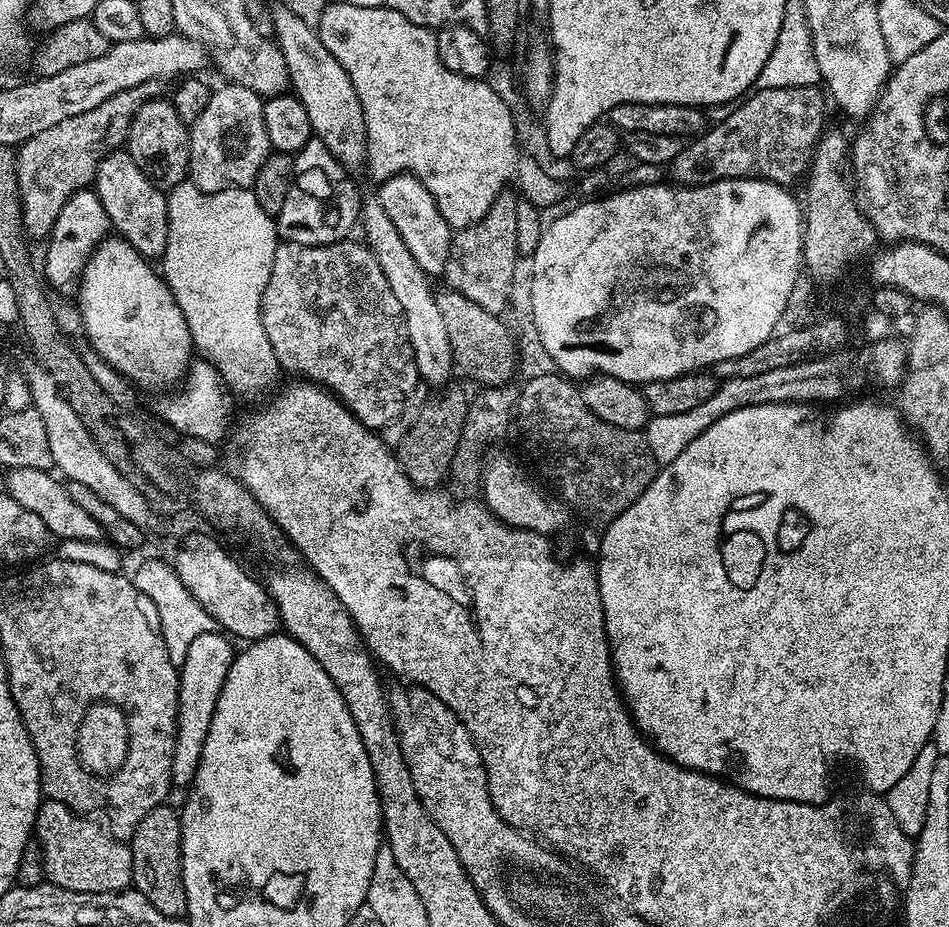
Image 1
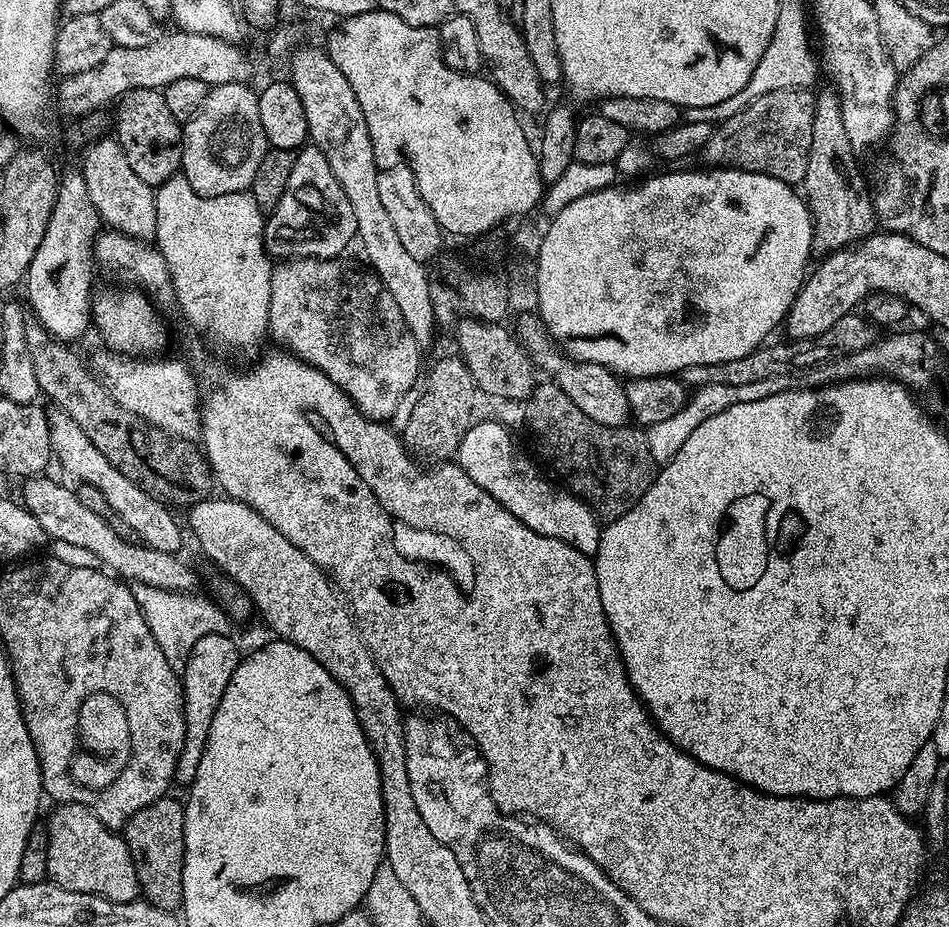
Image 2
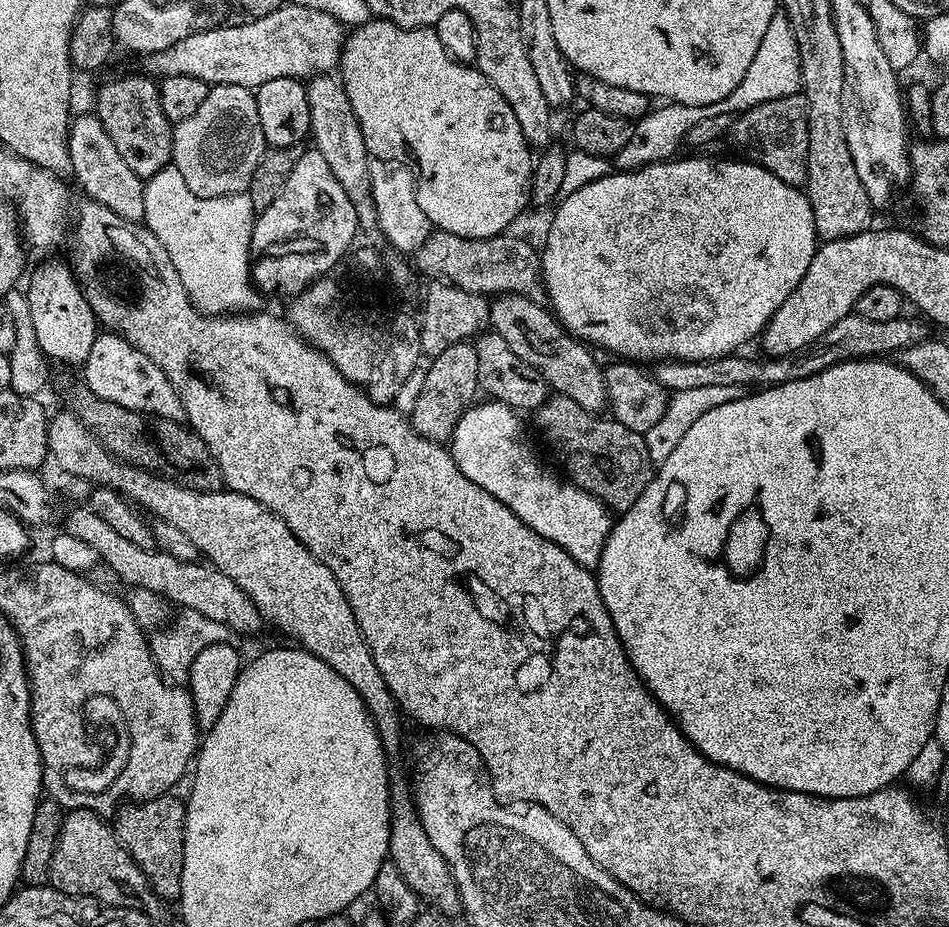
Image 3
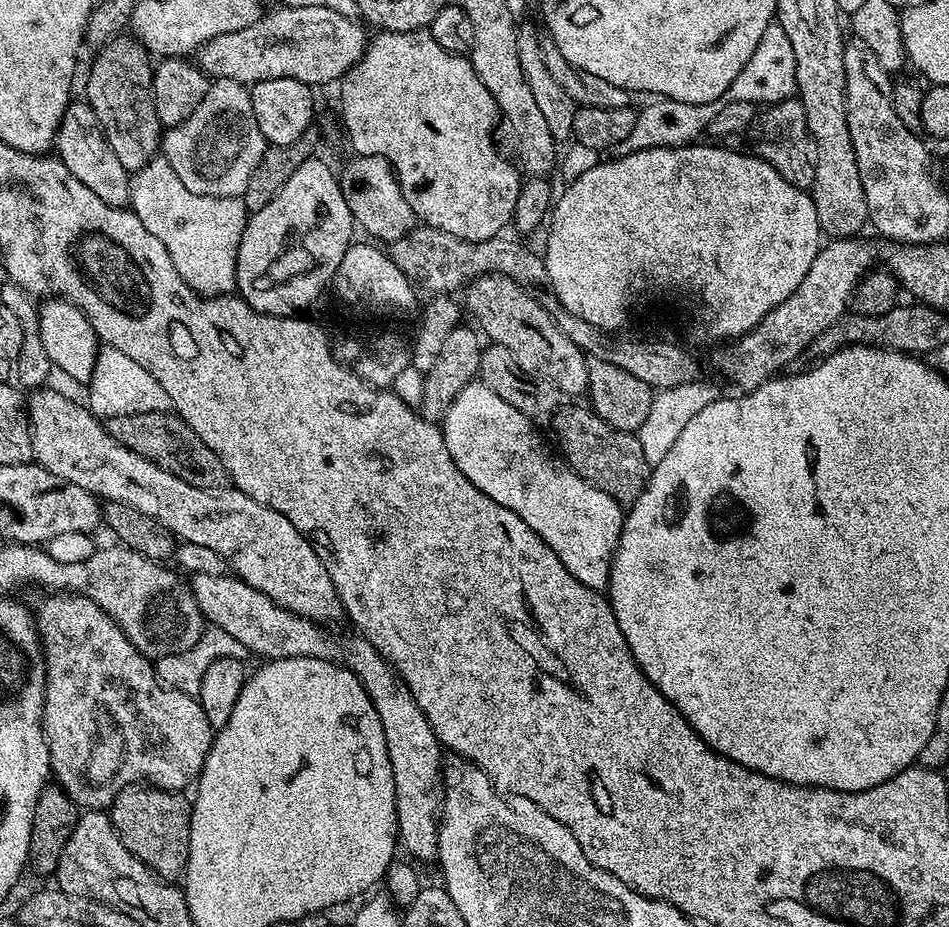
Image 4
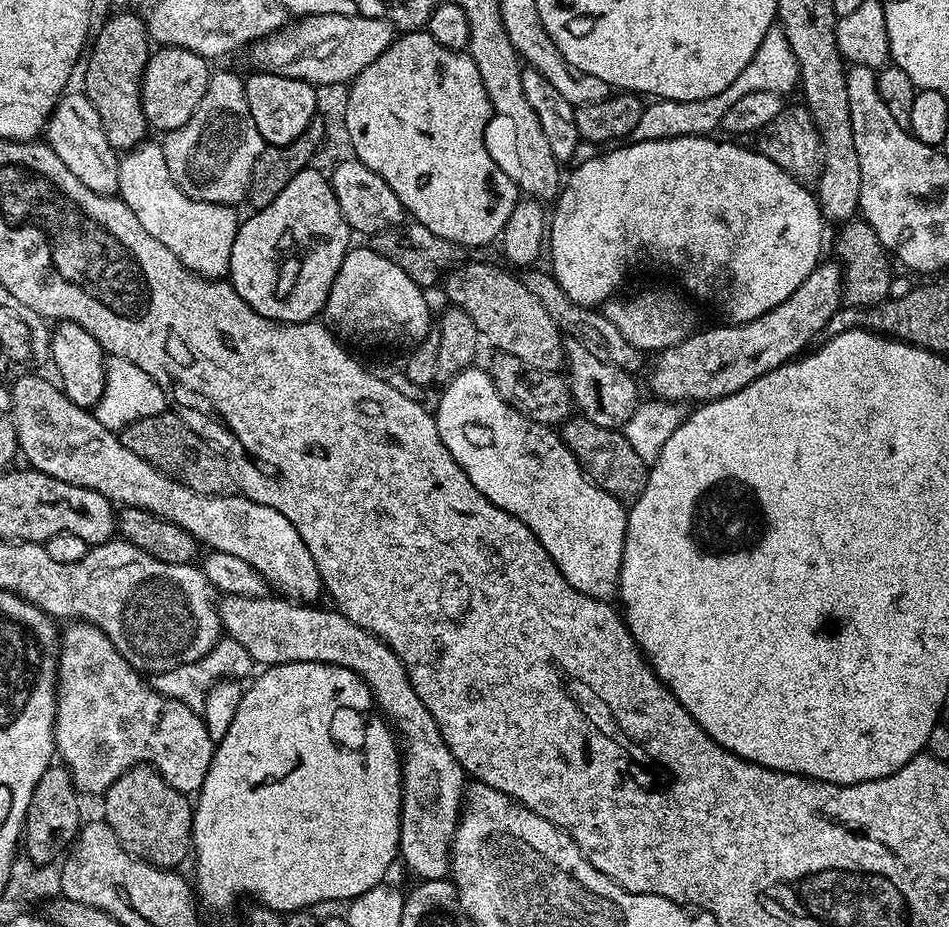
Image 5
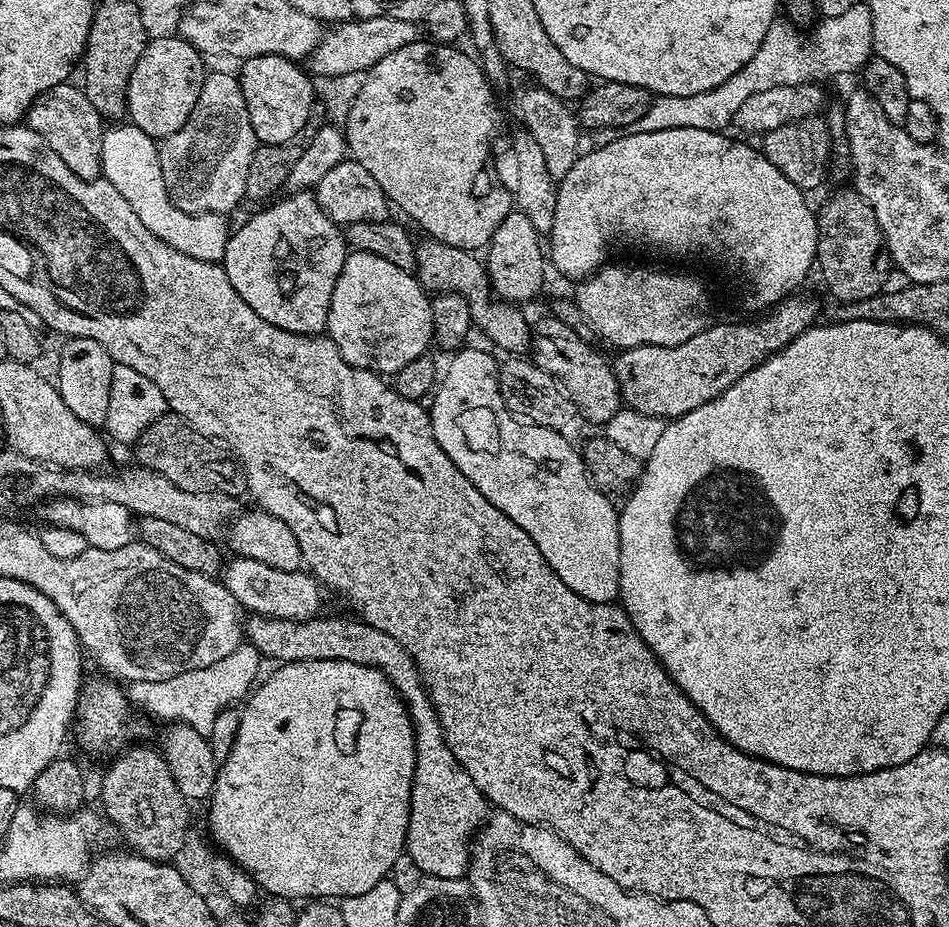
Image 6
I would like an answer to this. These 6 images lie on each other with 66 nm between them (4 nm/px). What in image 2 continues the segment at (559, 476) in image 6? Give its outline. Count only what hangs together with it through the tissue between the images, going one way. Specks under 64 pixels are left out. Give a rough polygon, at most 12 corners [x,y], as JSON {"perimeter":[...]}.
{"perimeter":[[496,420],[455,459],[530,530],[595,557],[601,521]]}

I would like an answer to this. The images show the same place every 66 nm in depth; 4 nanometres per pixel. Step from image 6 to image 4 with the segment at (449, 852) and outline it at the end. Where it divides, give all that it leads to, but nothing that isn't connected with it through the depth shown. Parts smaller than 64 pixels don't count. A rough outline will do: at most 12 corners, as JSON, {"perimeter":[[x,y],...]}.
{"perimeter":[[196,574],[205,621],[265,661],[342,661],[384,727],[398,844],[436,860],[442,745],[363,636],[343,644],[232,574]]}

